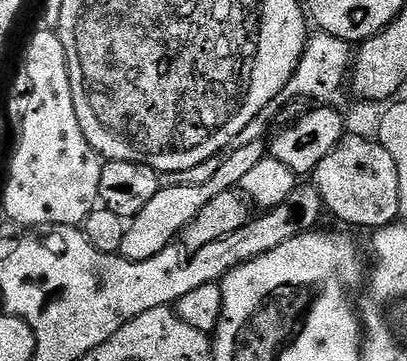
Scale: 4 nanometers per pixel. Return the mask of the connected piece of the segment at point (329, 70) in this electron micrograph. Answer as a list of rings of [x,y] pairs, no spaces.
[[[319,31],[316,34],[316,37],[314,34],[308,40],[307,50],[303,52],[299,65],[295,68],[295,74],[291,76],[289,83],[285,83],[283,90],[260,111],[257,119],[253,119],[253,123],[249,123],[249,127],[245,127],[245,131],[241,131],[241,135],[237,135],[231,140],[230,148],[232,150],[266,138],[272,132],[271,124],[279,121],[279,113],[284,106],[291,102],[307,103],[307,100],[311,100],[311,103],[335,103],[335,100],[342,95],[343,84],[346,81],[348,84],[349,74],[353,69],[352,46],[328,33]]]

